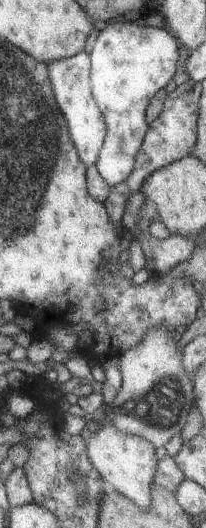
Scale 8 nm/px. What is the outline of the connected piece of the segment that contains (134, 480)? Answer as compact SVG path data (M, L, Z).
M106 421L92 437L86 439L86 453L92 466L100 473L104 483L124 495L142 509L150 508L150 489L154 483L154 473L158 457L156 447L144 437L120 433L112 421Z

